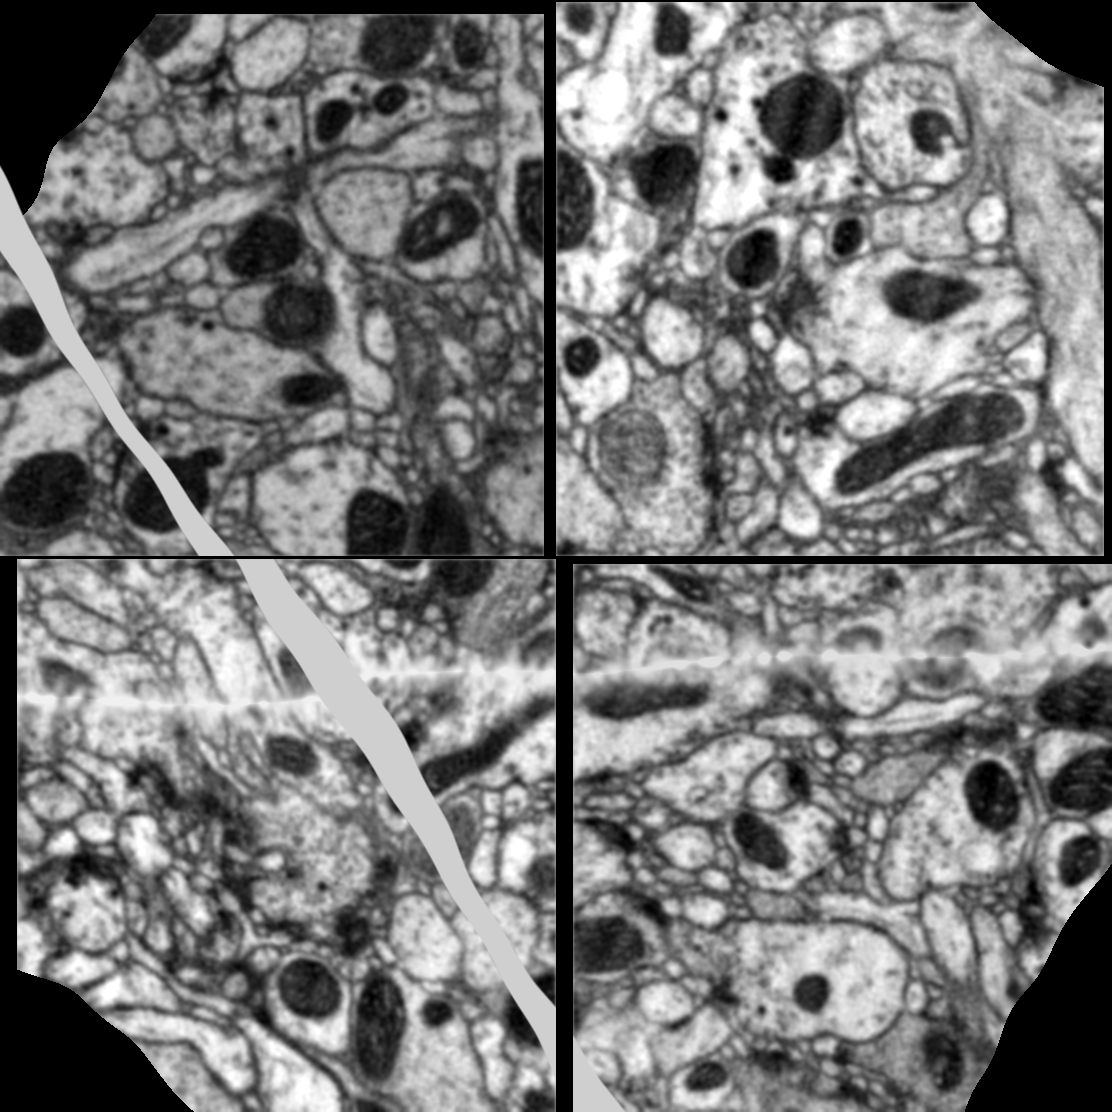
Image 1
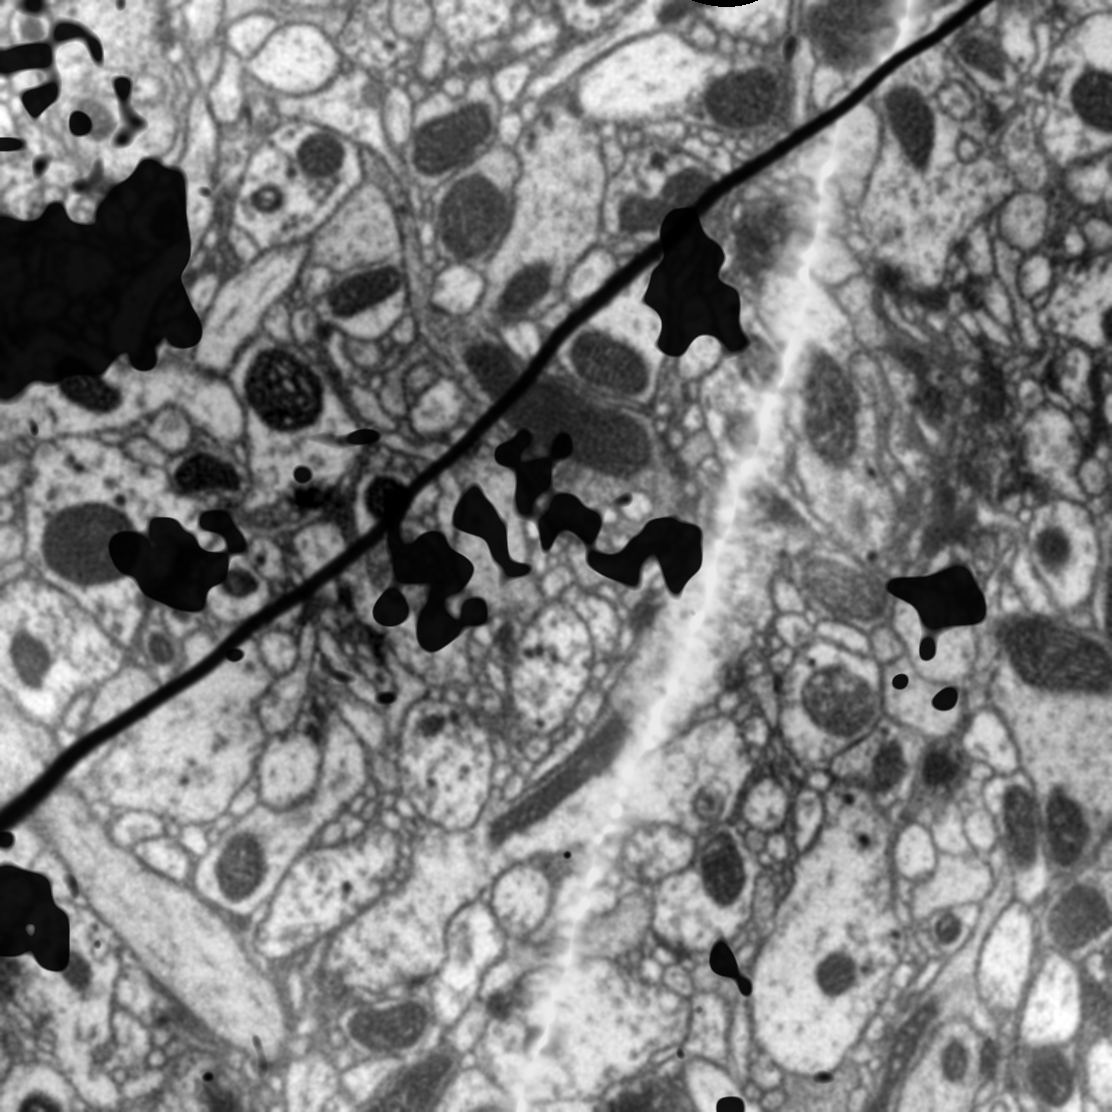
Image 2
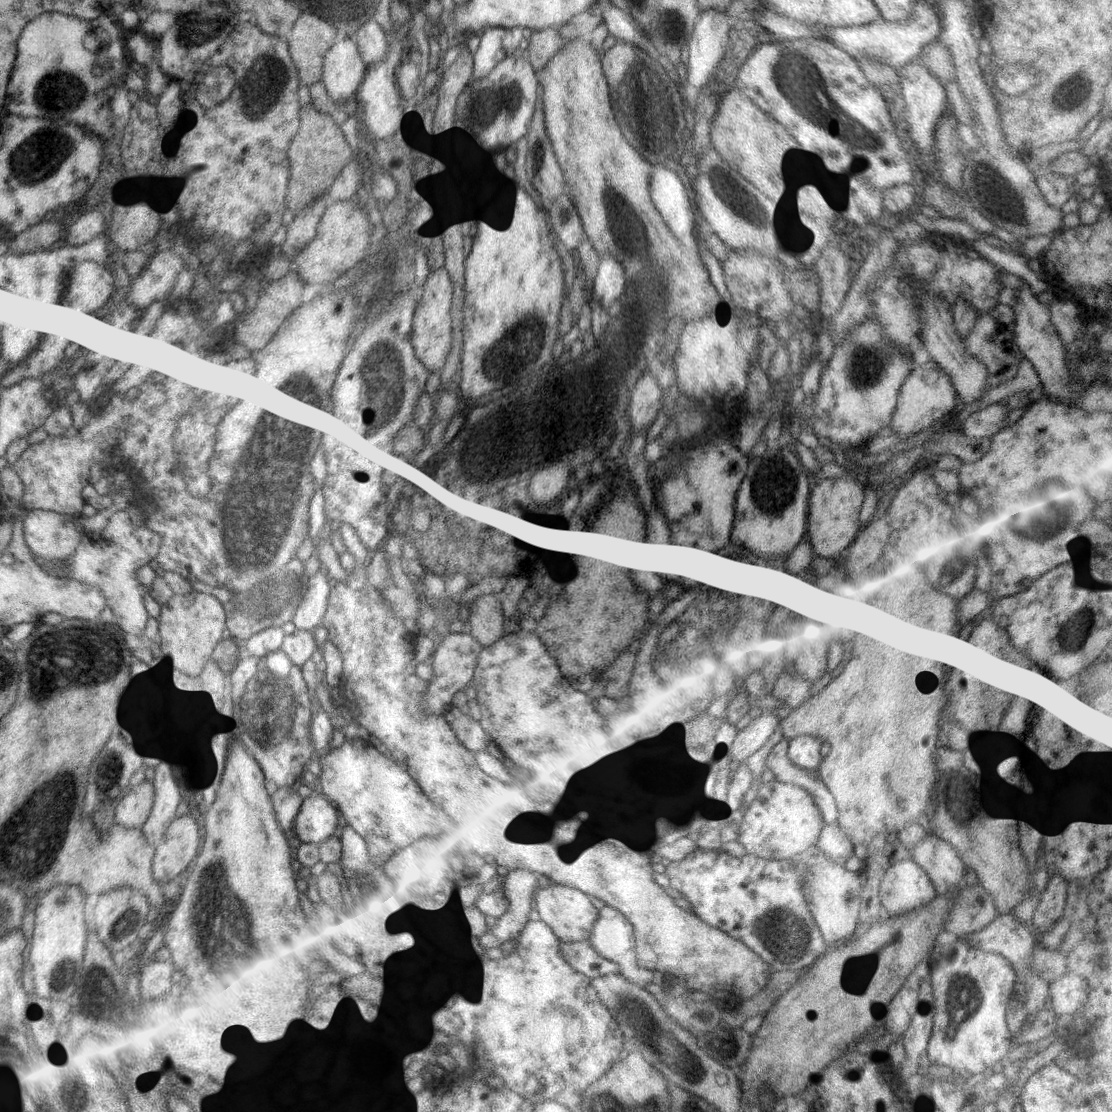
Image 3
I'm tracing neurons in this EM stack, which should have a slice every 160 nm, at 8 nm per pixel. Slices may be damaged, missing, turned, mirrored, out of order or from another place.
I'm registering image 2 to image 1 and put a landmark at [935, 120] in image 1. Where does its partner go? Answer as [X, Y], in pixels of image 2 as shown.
[15, 648]

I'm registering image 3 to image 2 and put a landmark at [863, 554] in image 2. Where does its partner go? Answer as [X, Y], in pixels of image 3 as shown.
[244, 568]

